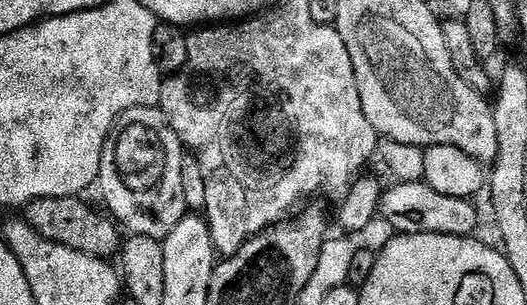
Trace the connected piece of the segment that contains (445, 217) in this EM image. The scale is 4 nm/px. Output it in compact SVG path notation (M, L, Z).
M423 181L418 183L393 182L380 199L379 216L390 222L397 233L417 235L418 233L438 233L439 235L462 235L472 237L477 234L476 226L480 223L480 215L476 212L472 199L446 197Z

